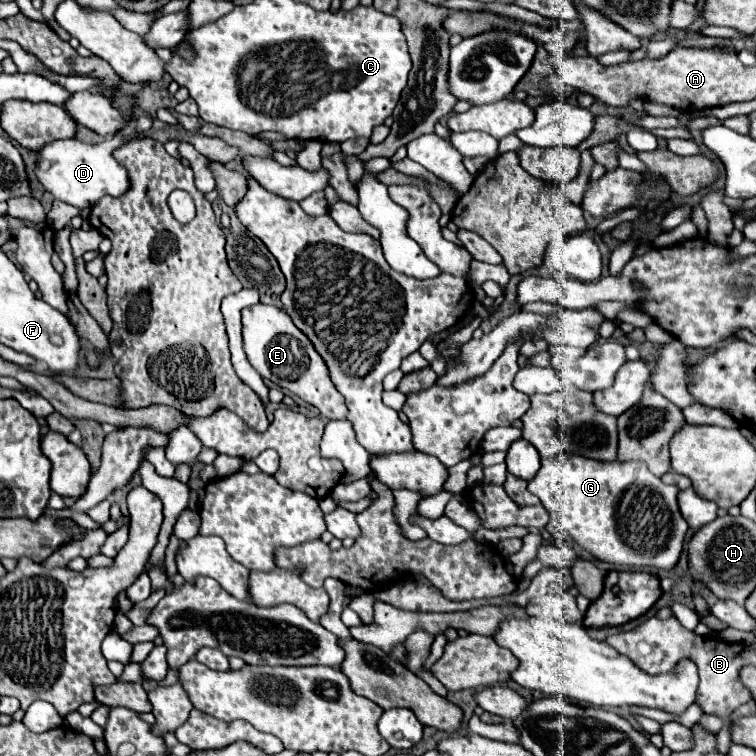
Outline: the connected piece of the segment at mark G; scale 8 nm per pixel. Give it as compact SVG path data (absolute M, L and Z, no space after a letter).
M558 454L554 458L542 458L542 468L538 476L528 482L528 490L540 498L550 516L558 518L560 530L570 534L576 544L598 560L628 566L658 566L666 570L672 570L678 562L688 532L688 524L676 504L678 488L666 486L644 462L600 462L578 454Z

